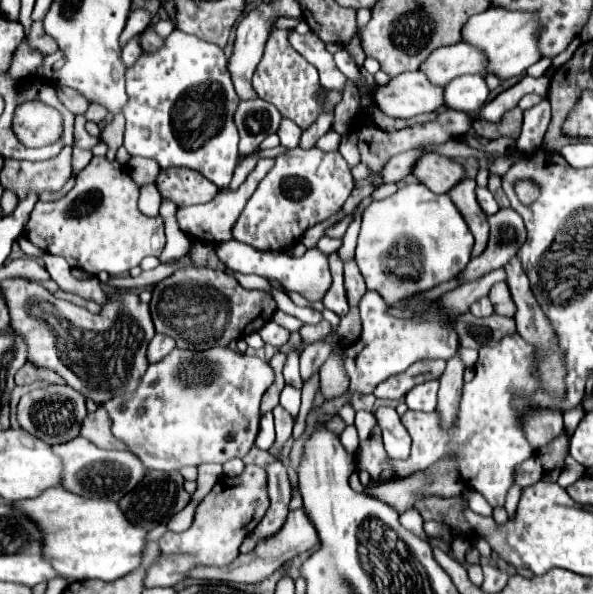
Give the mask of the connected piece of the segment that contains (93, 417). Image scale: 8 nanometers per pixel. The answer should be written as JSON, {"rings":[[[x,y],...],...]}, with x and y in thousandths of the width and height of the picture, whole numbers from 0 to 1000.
{"rings":[[[167,685],[160,695],[147,695],[137,715],[137,736],[150,739],[170,756],[211,756],[211,749],[187,732],[187,709],[174,685]]]}

